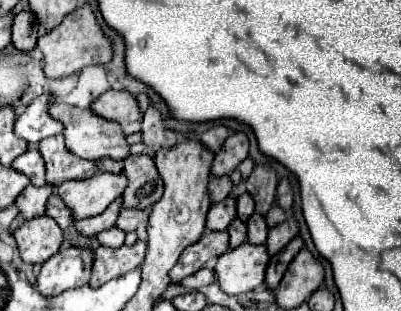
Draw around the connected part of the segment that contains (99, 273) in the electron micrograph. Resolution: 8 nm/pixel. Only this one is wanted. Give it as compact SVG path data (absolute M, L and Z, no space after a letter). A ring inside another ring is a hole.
M138 241L132 247L98 247L94 251L94 265L92 265L92 277L90 277L90 285L98 287L114 277L120 277L122 273L126 273L128 269L138 267L144 261L144 253L146 253L146 245L142 241Z

